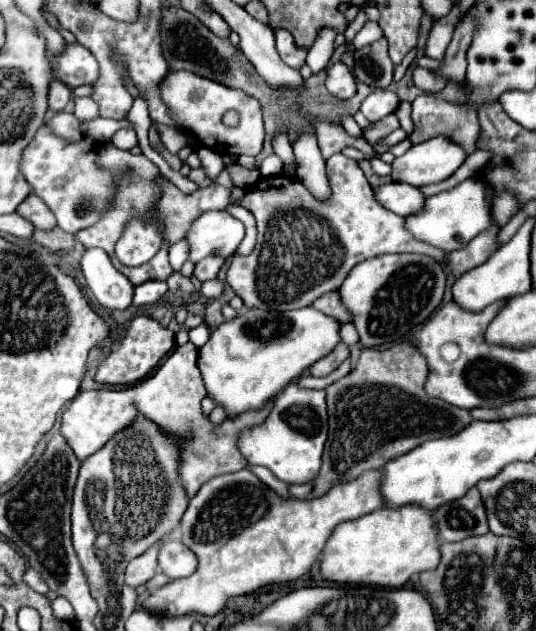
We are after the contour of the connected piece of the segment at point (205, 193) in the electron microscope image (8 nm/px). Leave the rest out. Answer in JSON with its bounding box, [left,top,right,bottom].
[156,178,230,244]

